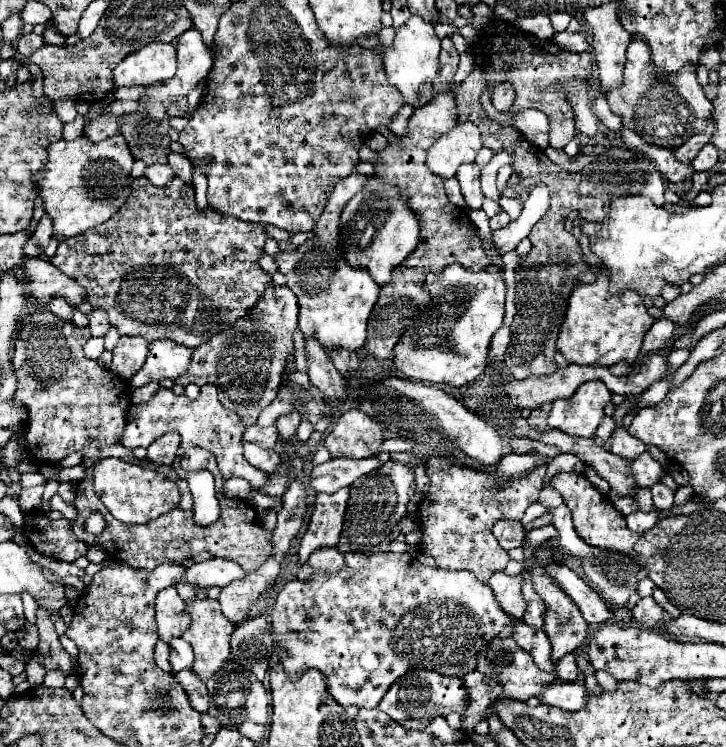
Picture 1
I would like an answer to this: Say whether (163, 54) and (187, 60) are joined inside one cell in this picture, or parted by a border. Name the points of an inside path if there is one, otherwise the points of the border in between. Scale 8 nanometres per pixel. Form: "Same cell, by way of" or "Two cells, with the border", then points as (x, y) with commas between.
Two cells, with the border (146, 86), (151, 85), (152, 83), (157, 83), (158, 81), (167, 81), (176, 74), (177, 49), (175, 48), (175, 46)

